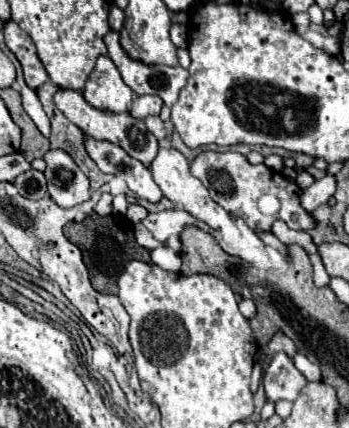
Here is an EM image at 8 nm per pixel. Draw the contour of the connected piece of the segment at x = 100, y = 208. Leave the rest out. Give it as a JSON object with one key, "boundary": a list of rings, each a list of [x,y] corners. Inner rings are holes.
{"boundary":[[[104,193],[102,197],[100,197],[100,201],[96,203],[96,207],[94,207],[94,211],[98,213],[98,215],[110,215],[112,213],[112,195],[110,193]]]}

